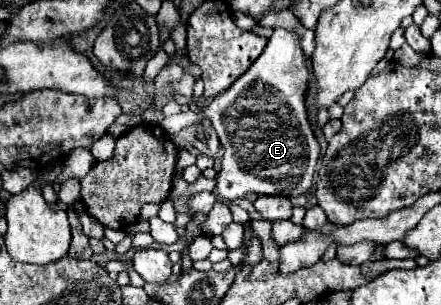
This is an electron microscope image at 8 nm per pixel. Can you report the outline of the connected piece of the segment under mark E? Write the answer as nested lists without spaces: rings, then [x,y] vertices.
[[[274,28],[268,46],[258,56],[258,60],[250,66],[234,86],[218,94],[204,110],[204,116],[212,122],[218,132],[220,144],[224,148],[224,156],[220,162],[220,172],[216,178],[216,192],[222,200],[236,200],[244,198],[244,194],[274,194],[274,196],[298,196],[308,192],[314,178],[314,168],[318,162],[320,146],[312,134],[306,106],[304,106],[304,92],[308,82],[308,70],[304,64],[304,54],[298,42],[298,36],[284,30]]]

